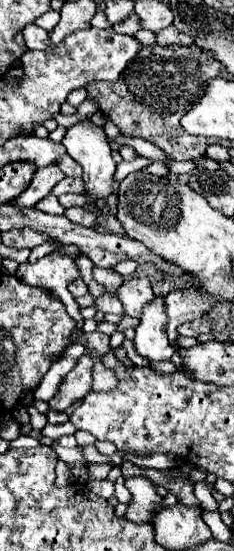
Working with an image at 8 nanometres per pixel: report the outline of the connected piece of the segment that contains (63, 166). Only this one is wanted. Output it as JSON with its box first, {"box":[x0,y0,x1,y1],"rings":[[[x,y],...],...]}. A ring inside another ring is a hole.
{"box":[56,155,82,177],"rings":[[[70,155],[60,157],[60,159],[56,161],[56,165],[60,167],[60,171],[64,171],[64,175],[70,175],[70,177],[80,177],[80,175],[82,175],[82,171],[80,171],[78,163],[76,163]]]}

